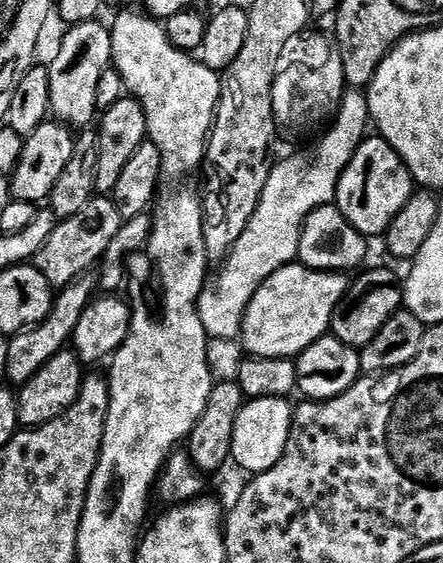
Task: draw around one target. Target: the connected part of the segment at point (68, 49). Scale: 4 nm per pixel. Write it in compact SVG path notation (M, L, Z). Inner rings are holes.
M89 20L75 22L62 38L62 47L58 50L58 59L52 65L53 77L50 79L50 104L55 115L65 118L70 124L90 122L99 113L98 89L102 86L102 77L106 69L111 69L113 56L111 27Z

